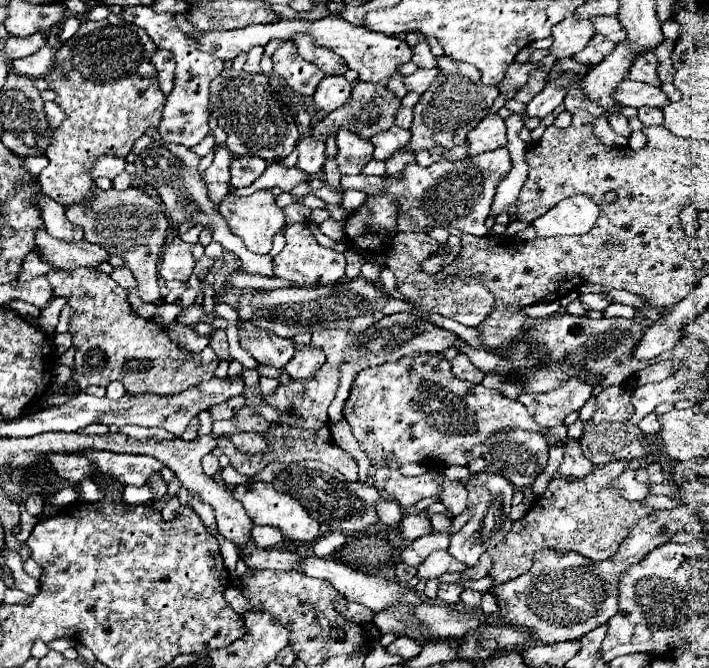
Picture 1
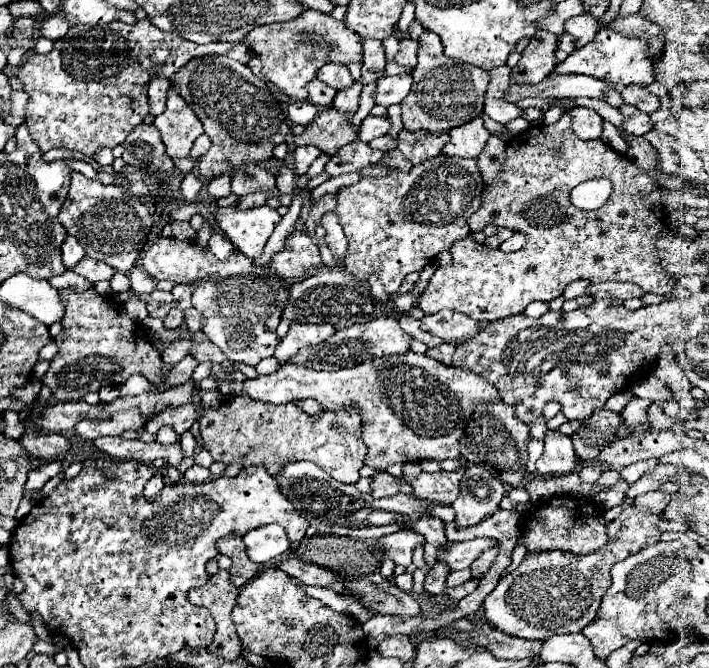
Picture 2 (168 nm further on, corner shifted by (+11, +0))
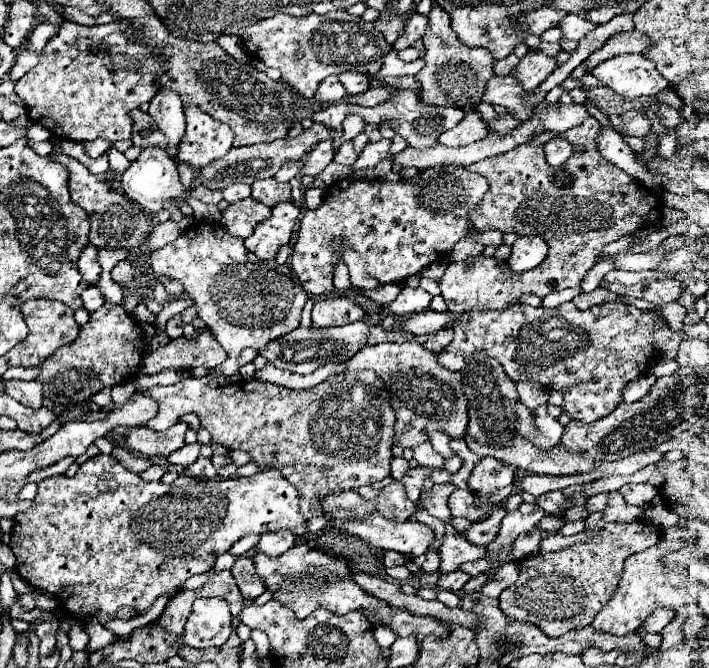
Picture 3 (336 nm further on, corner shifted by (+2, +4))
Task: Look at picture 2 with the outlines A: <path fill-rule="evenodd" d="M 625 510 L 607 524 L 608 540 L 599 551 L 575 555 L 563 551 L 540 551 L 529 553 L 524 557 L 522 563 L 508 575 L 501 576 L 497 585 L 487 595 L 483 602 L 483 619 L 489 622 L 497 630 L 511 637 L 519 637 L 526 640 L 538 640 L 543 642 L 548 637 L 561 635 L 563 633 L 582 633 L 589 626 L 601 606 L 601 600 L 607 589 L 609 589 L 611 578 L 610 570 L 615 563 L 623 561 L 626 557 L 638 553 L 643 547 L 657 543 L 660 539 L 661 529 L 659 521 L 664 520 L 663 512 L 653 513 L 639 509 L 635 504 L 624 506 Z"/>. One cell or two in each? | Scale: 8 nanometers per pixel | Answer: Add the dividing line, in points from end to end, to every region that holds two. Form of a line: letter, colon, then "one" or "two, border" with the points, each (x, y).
A: one

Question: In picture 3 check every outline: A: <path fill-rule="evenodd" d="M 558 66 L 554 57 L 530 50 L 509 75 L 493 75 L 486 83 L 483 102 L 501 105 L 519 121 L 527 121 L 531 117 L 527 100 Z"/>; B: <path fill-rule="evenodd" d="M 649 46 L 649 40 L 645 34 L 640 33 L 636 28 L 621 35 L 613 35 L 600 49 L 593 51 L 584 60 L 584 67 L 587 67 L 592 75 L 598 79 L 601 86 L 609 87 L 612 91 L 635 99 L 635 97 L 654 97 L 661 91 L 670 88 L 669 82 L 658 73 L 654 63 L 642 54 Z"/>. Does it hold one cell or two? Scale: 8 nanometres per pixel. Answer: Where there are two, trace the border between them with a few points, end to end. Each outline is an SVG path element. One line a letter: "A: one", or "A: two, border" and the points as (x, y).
A: two, border (509, 74), (526, 93), (530, 94)
B: two, border (640, 54), (625, 53), (614, 55), (589, 69)

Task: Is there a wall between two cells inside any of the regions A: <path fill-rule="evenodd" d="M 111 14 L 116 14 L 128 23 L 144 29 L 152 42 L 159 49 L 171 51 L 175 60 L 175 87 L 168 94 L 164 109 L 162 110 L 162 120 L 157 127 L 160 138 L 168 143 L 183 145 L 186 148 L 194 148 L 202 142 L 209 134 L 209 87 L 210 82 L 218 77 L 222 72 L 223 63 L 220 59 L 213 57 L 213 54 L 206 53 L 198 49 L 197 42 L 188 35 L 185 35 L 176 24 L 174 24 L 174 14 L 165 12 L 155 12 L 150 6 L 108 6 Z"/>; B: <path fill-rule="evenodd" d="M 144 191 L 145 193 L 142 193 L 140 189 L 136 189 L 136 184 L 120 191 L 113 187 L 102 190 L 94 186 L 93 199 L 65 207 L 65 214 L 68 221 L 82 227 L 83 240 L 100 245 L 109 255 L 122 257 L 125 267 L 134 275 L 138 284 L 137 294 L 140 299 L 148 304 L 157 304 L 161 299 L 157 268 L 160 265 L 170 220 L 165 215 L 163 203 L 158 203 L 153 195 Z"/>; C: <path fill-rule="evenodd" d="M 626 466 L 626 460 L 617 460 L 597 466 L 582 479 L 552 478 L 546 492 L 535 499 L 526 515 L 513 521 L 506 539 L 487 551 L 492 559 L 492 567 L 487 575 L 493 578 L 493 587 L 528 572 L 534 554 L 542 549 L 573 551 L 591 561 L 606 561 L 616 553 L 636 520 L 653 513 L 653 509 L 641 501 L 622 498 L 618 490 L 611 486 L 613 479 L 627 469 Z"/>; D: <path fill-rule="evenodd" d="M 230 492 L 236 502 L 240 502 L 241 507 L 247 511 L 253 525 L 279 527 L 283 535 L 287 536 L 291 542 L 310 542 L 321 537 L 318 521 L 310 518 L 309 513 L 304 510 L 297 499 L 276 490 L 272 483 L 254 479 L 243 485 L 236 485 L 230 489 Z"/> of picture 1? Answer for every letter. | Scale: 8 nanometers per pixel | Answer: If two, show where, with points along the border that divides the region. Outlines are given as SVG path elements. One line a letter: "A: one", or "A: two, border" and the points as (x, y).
A: one
B: one
C: one
D: one

